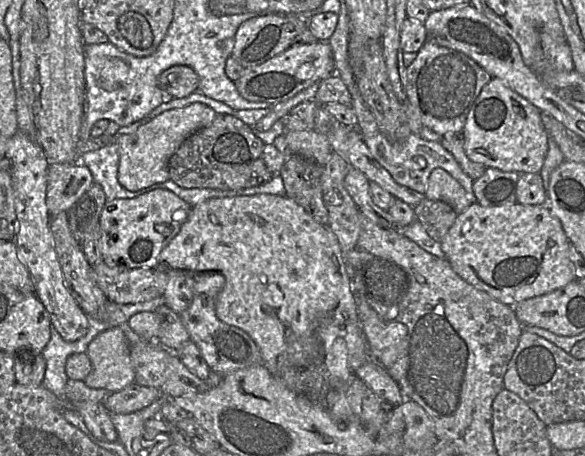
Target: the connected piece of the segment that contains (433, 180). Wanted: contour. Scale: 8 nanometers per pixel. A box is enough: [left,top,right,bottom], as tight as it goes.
[424,169,474,214]

